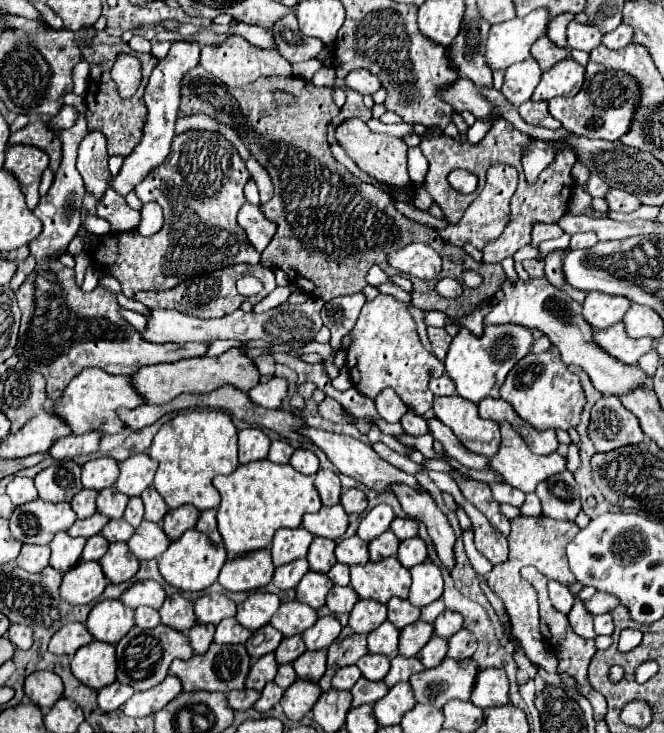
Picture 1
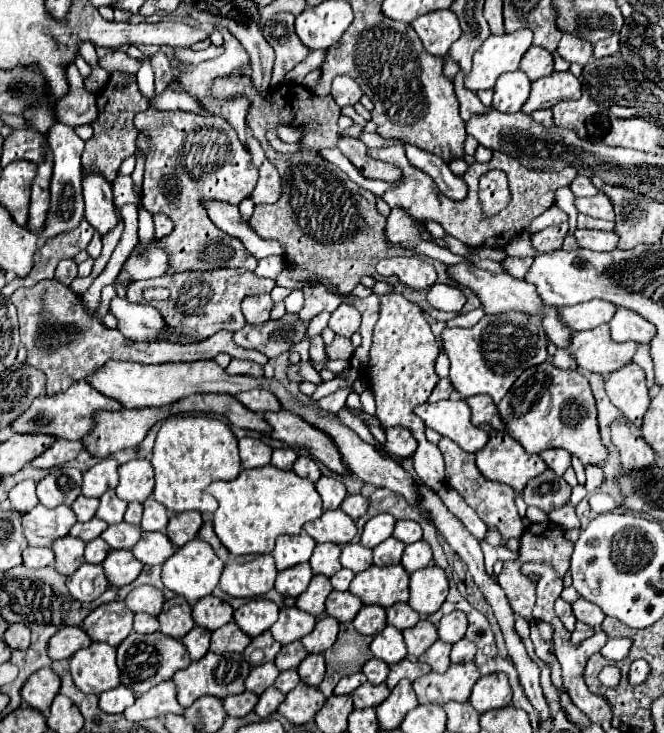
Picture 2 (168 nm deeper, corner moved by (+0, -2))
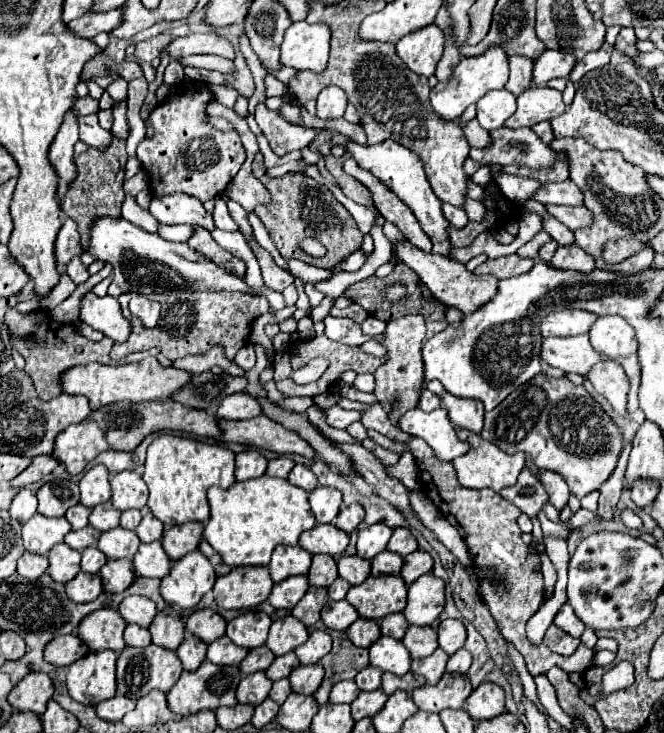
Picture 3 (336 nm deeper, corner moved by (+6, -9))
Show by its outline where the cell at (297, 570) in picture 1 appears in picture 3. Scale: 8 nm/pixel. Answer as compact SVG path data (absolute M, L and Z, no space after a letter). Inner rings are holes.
M289 576L283 582L277 582L271 590L269 602L273 608L287 608L291 610L307 592L307 576Z

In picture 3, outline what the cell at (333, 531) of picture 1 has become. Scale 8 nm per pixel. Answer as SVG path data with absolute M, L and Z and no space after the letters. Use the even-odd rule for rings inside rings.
M333 524L315 526L313 530L303 532L299 538L299 546L305 548L307 552L311 552L313 556L315 554L337 556L347 550L347 544L349 544L349 534L339 530Z

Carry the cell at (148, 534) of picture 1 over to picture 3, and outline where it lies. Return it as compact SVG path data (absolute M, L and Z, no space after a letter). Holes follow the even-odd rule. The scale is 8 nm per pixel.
M161 542L141 544L133 558L133 564L135 564L135 574L145 578L163 578L171 570L171 560L165 554Z

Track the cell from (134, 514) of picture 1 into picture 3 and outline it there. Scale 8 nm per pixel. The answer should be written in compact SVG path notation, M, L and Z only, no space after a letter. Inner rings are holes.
M125 510L121 516L121 526L127 530L135 530L141 522L141 512L139 510Z

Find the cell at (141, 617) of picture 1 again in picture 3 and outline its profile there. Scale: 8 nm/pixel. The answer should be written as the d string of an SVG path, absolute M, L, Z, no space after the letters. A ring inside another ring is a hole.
M129 624L129 626L125 628L123 638L125 638L125 644L127 644L127 646L139 646L139 648L143 648L143 646L149 646L149 644L151 644L151 634L149 634L149 630L147 630L147 628L141 628L141 626L137 626L137 624Z

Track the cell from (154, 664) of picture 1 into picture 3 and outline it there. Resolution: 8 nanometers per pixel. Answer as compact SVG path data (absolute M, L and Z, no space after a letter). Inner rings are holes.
M149 644L145 648L125 648L117 660L117 694L139 700L151 690L169 692L171 686L179 680L181 672L183 672L183 664L179 656L171 650L159 648L155 644Z

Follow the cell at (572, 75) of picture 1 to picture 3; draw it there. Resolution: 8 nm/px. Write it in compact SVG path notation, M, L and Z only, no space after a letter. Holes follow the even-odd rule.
M541 86L541 88L527 88L521 96L517 96L517 112L505 122L507 128L521 128L521 126L535 126L545 120L553 120L565 112L565 104L561 92Z

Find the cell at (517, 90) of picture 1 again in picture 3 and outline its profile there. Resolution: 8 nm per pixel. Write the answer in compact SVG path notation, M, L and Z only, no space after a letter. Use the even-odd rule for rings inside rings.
M493 90L477 102L477 120L485 130L497 130L515 112L515 96L511 92Z

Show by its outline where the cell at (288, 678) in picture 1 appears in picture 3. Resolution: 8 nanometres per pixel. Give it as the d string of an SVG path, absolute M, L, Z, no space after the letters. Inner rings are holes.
M279 680L279 682L273 682L273 688L269 692L269 698L275 700L277 704L283 704L287 700L287 696L291 694L291 686L289 686L289 680Z

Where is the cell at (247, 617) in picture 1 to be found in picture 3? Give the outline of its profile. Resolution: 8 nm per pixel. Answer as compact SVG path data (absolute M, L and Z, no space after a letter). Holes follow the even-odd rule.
M245 612L227 624L227 636L237 646L257 648L267 640L271 618L263 612Z

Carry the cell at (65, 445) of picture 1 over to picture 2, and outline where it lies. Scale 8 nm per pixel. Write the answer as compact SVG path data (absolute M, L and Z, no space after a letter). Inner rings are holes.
M57 439L43 455L35 457L31 463L35 467L41 467L41 469L59 467L59 465L75 459L83 449L85 449L83 441L63 441L63 439Z

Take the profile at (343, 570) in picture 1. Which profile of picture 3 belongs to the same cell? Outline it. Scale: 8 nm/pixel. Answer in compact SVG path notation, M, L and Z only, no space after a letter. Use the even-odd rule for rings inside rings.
M337 578L337 580L327 588L331 600L343 600L345 594L347 594L347 590L349 590L349 584L347 584L345 580L341 580L341 578Z

